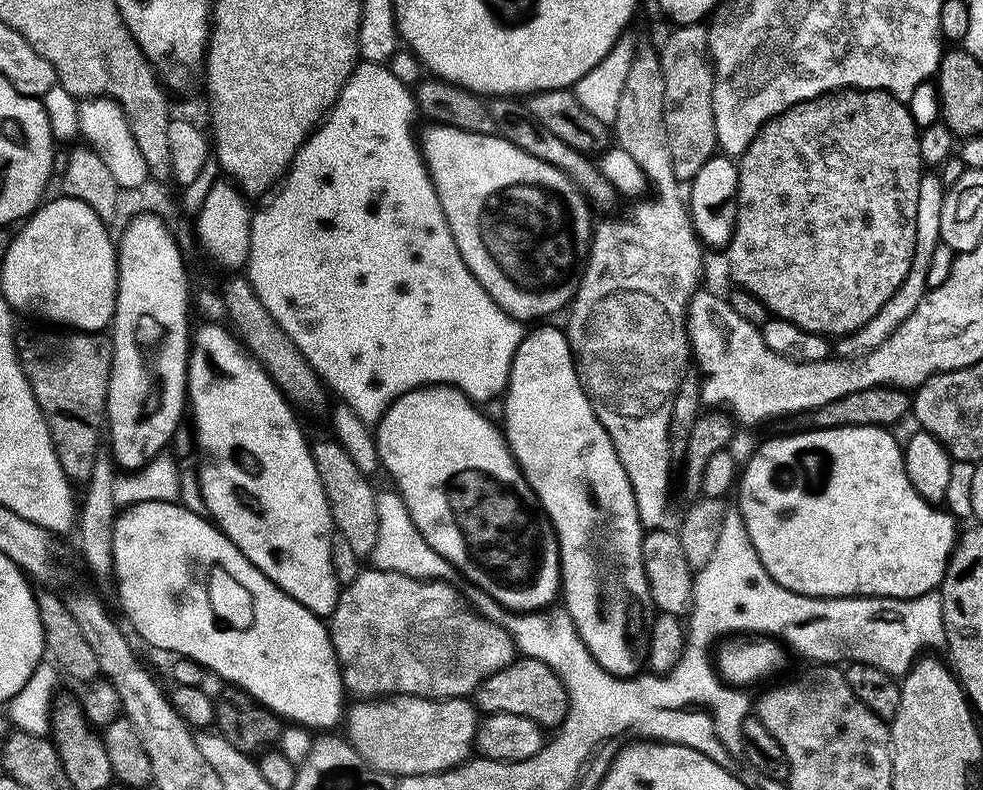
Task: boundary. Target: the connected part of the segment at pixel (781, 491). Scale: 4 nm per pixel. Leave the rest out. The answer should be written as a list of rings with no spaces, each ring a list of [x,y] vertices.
[[[835,428],[829,432],[815,430],[801,431],[801,436],[780,436],[777,440],[768,440],[752,456],[748,465],[743,465],[742,475],[738,480],[740,504],[738,511],[746,522],[746,530],[750,530],[750,542],[754,542],[754,550],[758,550],[758,558],[762,558],[762,566],[778,582],[778,586],[786,586],[794,594],[802,594],[810,598],[823,600],[841,600],[851,596],[871,596],[886,600],[913,600],[937,591],[946,578],[948,564],[958,541],[958,521],[951,512],[941,510],[928,501],[923,500],[914,490],[904,465],[904,448],[886,428]]]

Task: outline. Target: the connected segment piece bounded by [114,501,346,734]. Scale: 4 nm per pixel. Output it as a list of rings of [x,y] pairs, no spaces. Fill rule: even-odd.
[[[146,502],[145,504],[134,505],[131,508],[125,508],[116,517],[116,529],[114,530],[114,562],[116,563],[114,575],[116,575],[116,584],[120,587],[120,604],[124,607],[124,612],[128,615],[130,623],[136,627],[136,632],[152,648],[157,648],[160,652],[173,652],[173,657],[192,660],[200,664],[211,675],[217,676],[220,680],[225,680],[228,686],[233,689],[244,692],[252,697],[256,703],[268,709],[268,711],[279,716],[281,721],[291,722],[293,725],[309,729],[316,734],[328,734],[336,727],[341,727],[342,721],[346,716],[346,689],[344,686],[344,676],[340,673],[340,663],[336,657],[336,647],[332,645],[332,634],[329,625],[321,617],[316,616],[306,606],[299,604],[294,598],[290,598],[258,566],[254,566],[226,538],[223,532],[216,527],[211,519],[199,516],[196,512],[191,512],[188,508],[183,508],[183,503],[166,502]]]

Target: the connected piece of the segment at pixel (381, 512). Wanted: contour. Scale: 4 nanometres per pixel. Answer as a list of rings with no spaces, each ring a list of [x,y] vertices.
[[[395,490],[381,491],[376,501],[378,502],[378,546],[374,546],[372,551],[371,567],[378,572],[406,574],[415,580],[447,581],[448,575],[453,575],[454,572],[452,565],[446,563],[442,554],[438,554],[438,550],[429,546],[426,538],[422,538],[400,493]]]

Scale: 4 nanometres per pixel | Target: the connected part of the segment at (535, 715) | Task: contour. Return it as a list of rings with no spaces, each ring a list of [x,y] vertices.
[[[527,658],[517,659],[506,670],[491,676],[474,693],[474,700],[481,709],[518,714],[530,718],[545,730],[559,730],[568,716],[568,688],[560,681],[560,675],[550,670],[550,666]]]

